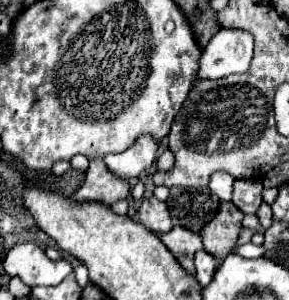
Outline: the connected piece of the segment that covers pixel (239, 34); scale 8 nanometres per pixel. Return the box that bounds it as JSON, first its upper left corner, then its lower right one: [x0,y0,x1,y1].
[199,27,254,79]

